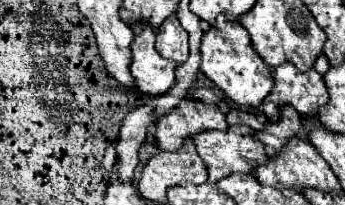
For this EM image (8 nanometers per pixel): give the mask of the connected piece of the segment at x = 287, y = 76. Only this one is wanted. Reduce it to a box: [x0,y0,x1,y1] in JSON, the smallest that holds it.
[261,62,329,120]

